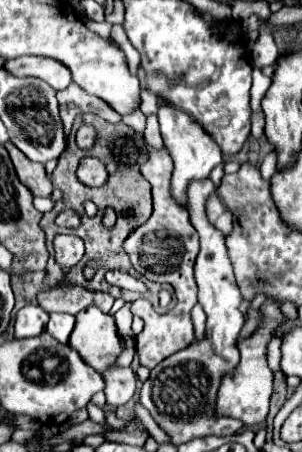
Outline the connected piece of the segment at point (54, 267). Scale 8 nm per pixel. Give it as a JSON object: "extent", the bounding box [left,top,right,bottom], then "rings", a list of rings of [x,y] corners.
{"extent":[46,249,64,287],"rings":[[[52,249],[52,251],[50,251],[50,261],[48,261],[48,275],[46,275],[46,283],[48,283],[50,287],[56,287],[56,285],[62,281],[62,277],[64,277],[62,267],[56,263],[56,259],[54,259],[54,249]]]}

